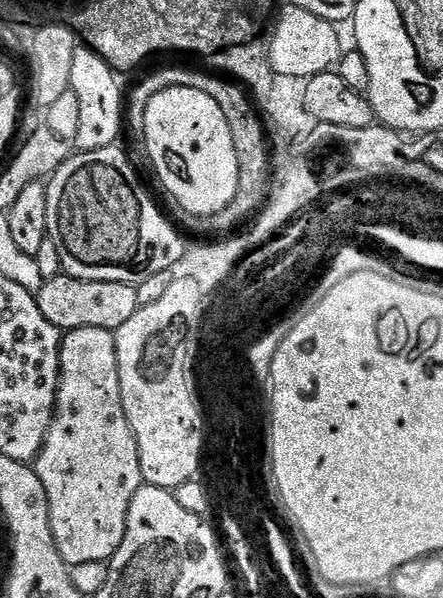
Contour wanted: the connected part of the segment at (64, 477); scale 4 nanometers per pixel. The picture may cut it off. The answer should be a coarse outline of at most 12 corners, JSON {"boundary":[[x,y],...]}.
{"boundary":[[114,330],[61,338],[35,468],[66,565],[108,562],[141,490]]}

